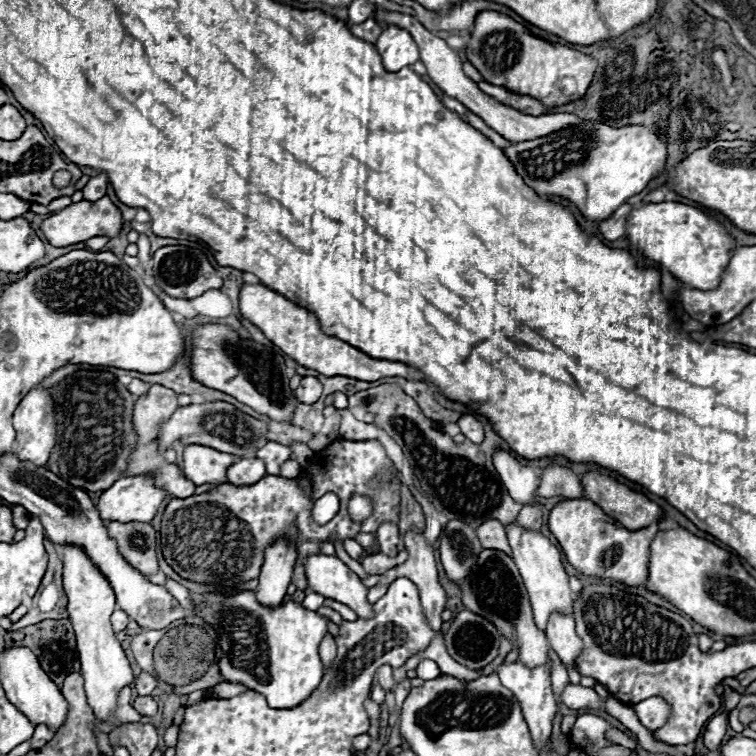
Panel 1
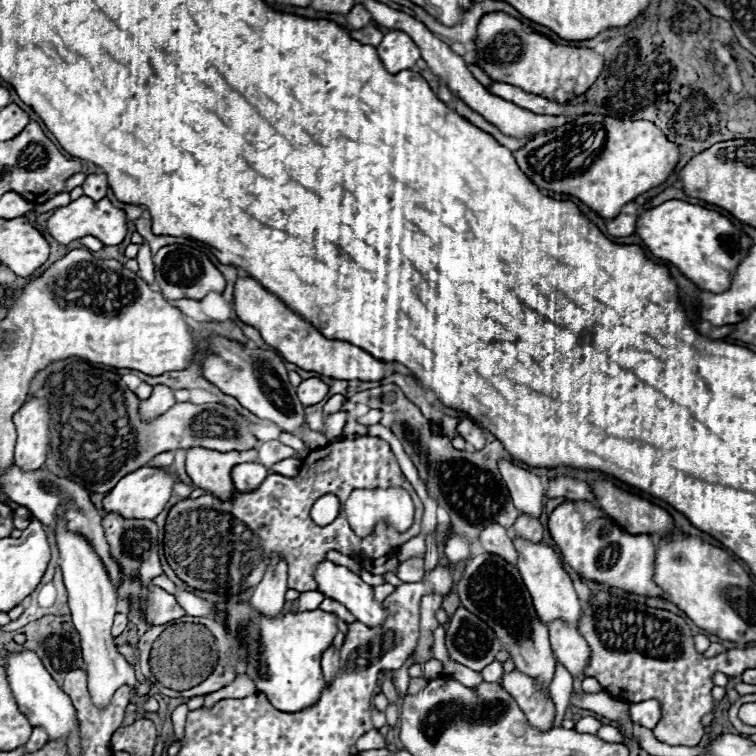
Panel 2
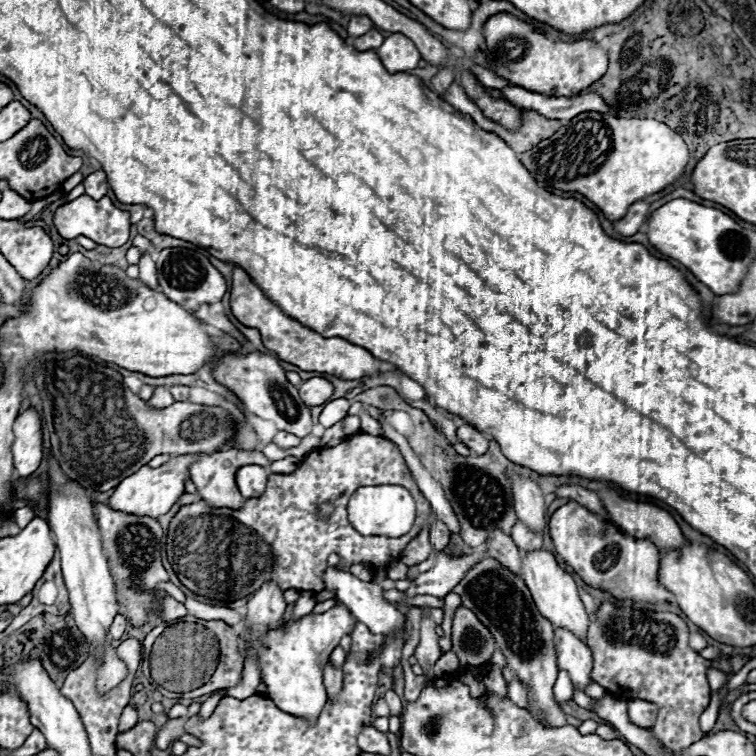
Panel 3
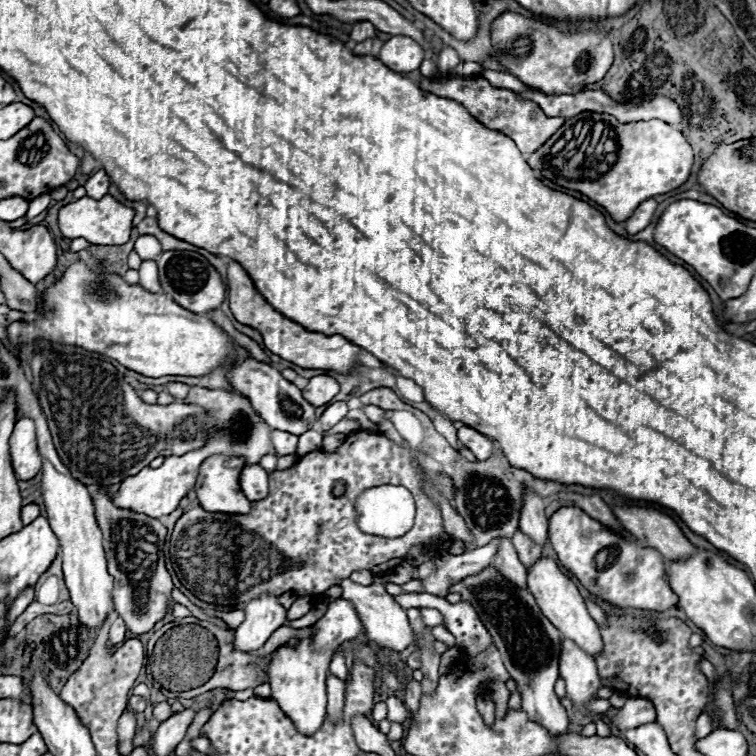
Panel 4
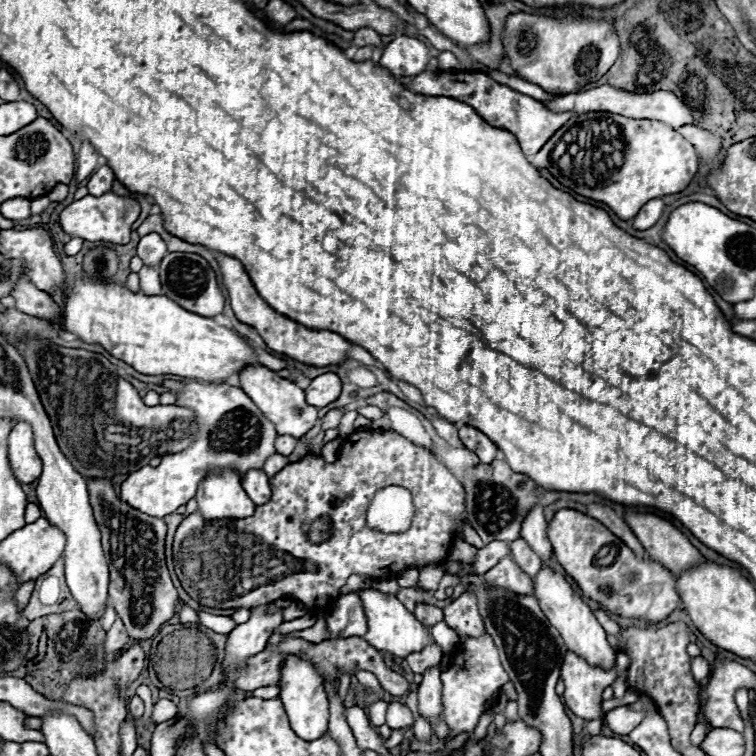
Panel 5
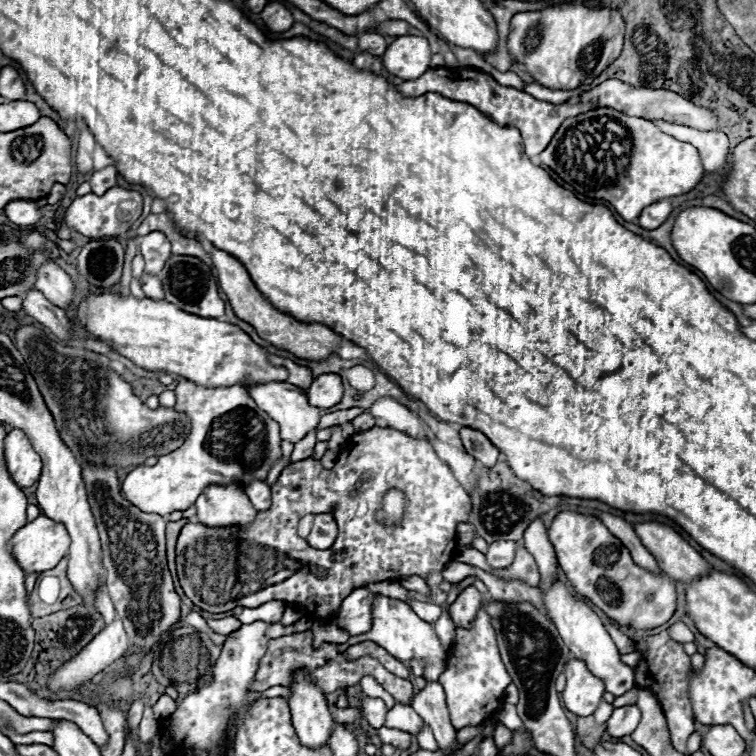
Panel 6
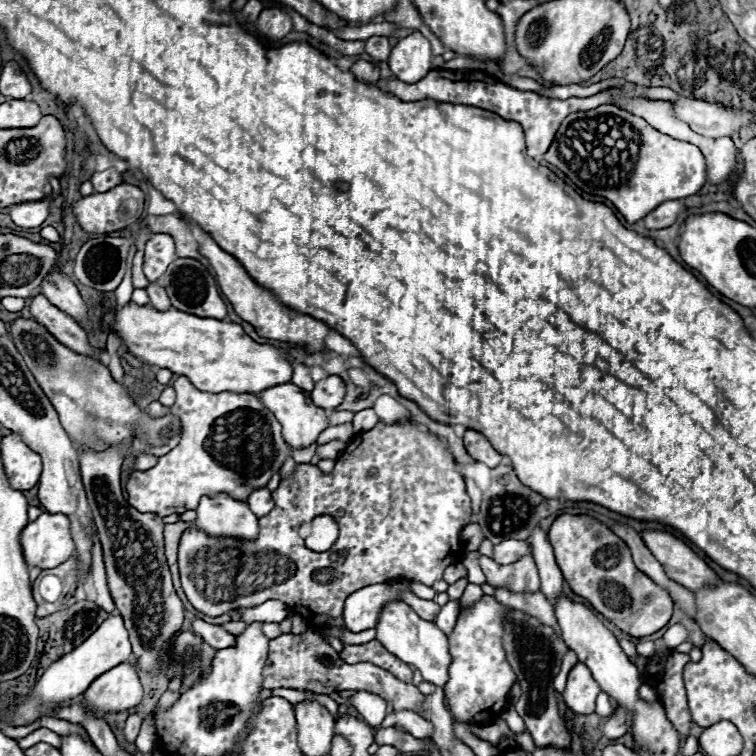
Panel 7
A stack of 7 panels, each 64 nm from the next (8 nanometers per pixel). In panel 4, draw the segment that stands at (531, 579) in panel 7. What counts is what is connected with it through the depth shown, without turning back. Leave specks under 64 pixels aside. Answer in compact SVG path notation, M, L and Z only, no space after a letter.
M519 528L511 538L511 542L517 552L518 558L520 558L520 562L526 568L530 568L532 564L536 564L536 560L542 556L542 550L526 534L522 534Z

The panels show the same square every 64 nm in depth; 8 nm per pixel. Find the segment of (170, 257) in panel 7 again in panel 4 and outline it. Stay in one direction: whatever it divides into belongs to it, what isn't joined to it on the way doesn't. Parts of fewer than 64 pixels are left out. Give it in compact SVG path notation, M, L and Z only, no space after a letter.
M150 234L140 236L140 238L136 240L136 244L134 244L134 250L138 252L138 256L140 256L142 260L156 260L156 258L162 254L160 242L158 242L154 236L150 236Z

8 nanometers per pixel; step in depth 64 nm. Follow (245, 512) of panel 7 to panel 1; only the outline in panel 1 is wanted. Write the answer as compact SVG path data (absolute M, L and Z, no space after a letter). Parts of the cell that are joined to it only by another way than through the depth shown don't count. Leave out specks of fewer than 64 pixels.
M190 444L184 448L184 474L196 486L226 484L226 470L238 460L242 460L242 456L224 454L208 446Z

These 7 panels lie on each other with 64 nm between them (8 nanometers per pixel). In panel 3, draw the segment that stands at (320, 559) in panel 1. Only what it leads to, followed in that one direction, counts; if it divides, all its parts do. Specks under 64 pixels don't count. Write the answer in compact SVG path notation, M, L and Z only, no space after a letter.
M326 570L324 574L324 582L326 582L326 590L334 590L336 592L336 600L346 604L352 612L352 616L366 624L368 630L372 634L380 634L384 638L394 638L402 628L404 628L404 614L390 604L388 600L384 600L382 596L382 586L378 582L362 582L356 576L352 576L350 572L338 572L338 570Z

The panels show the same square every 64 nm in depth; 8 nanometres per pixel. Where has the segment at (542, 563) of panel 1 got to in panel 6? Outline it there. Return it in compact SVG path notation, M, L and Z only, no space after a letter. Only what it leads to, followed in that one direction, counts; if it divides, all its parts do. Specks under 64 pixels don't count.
M556 582L550 592L544 592L544 604L546 604L546 610L548 610L548 616L550 620L554 622L554 626L558 628L562 640L566 642L566 646L570 648L572 656L586 662L588 670L600 678L604 682L604 688L606 692L614 694L614 696L624 696L626 692L634 690L636 688L636 680L634 680L634 668L632 666L626 666L622 660L620 660L620 652L614 644L614 640L610 638L608 630L604 628L602 620L592 612L590 606L586 606L584 602L576 600L562 582Z

